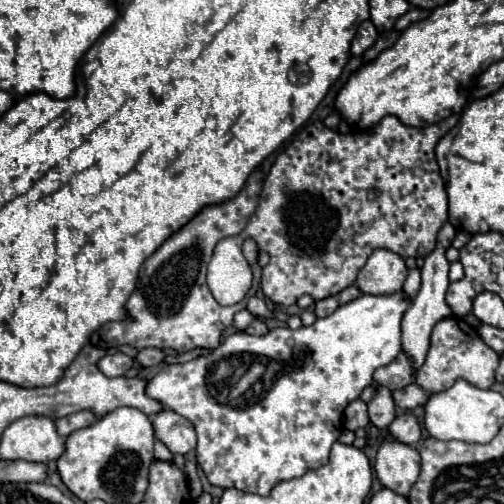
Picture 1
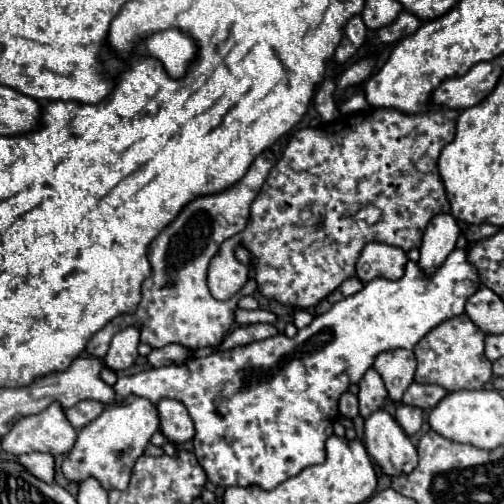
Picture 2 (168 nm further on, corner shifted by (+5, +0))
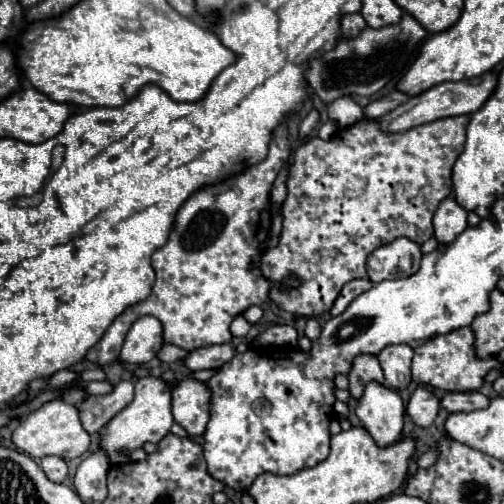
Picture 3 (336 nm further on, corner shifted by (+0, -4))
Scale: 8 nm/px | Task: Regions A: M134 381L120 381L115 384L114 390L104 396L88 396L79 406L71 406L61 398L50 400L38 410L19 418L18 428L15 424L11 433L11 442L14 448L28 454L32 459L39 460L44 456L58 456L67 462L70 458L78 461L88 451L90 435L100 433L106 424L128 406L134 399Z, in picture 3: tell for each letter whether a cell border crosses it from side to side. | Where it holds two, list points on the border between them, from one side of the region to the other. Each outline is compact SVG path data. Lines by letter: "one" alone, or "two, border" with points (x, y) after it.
A: two, border (77, 407), (81, 426), (89, 435)

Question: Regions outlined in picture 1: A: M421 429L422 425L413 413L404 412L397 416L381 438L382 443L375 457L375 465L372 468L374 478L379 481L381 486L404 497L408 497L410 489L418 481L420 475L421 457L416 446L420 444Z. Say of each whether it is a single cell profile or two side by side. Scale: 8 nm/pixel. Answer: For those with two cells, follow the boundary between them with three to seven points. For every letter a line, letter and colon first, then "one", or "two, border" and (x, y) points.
A: two, border (385, 434), (388, 434), (397, 441), (415, 446)

